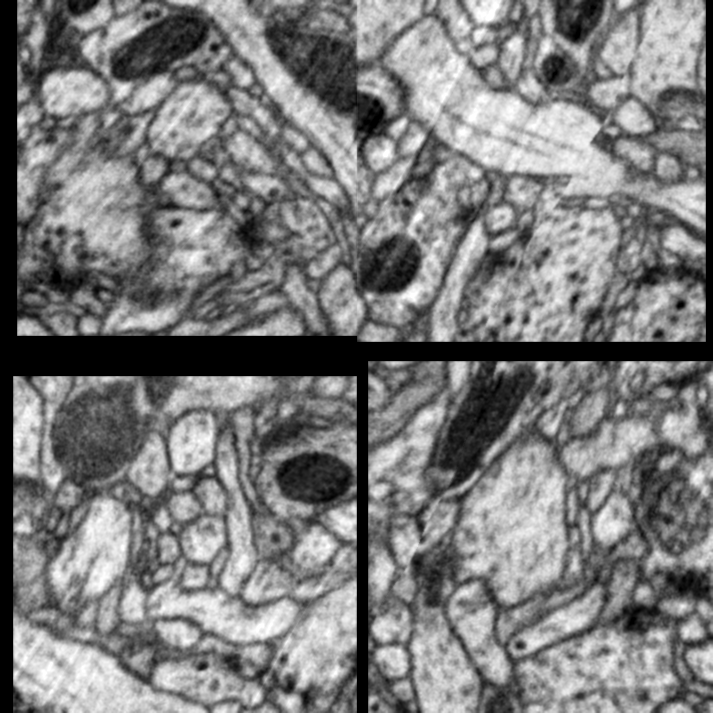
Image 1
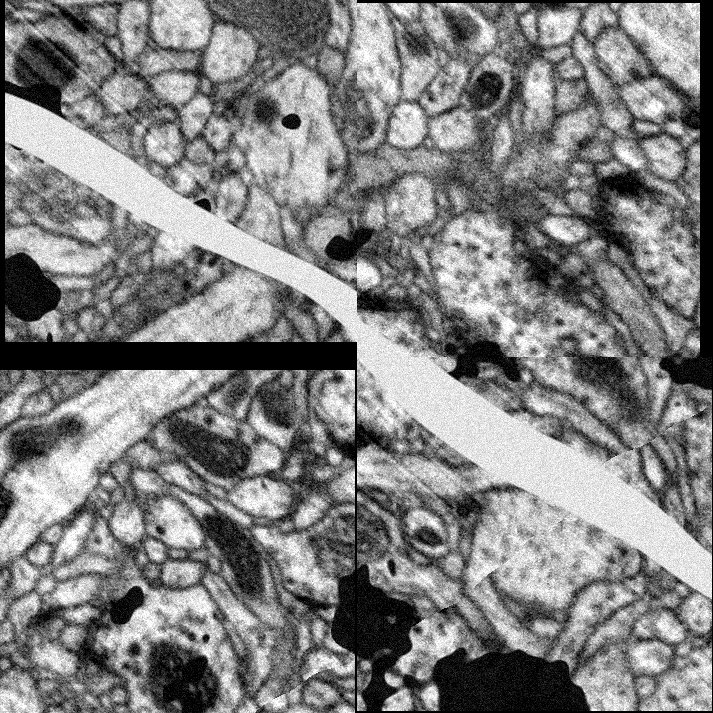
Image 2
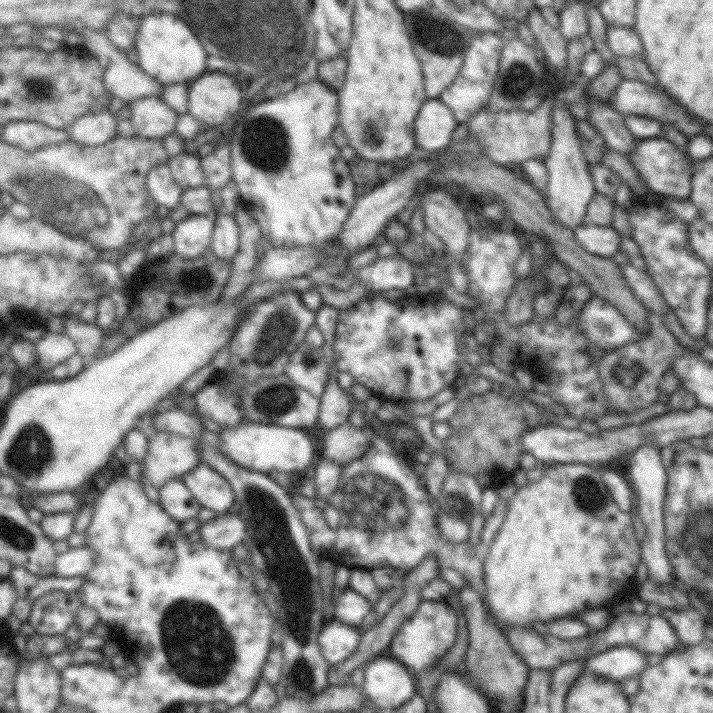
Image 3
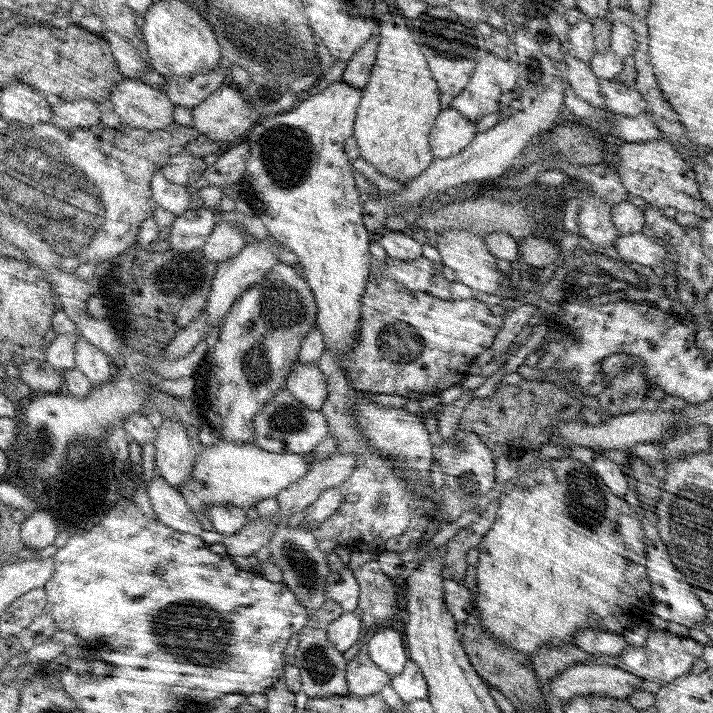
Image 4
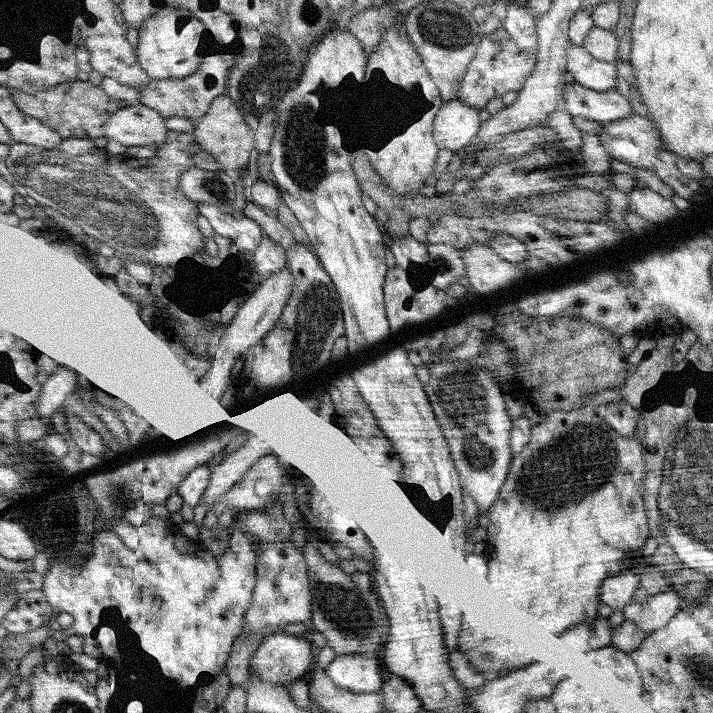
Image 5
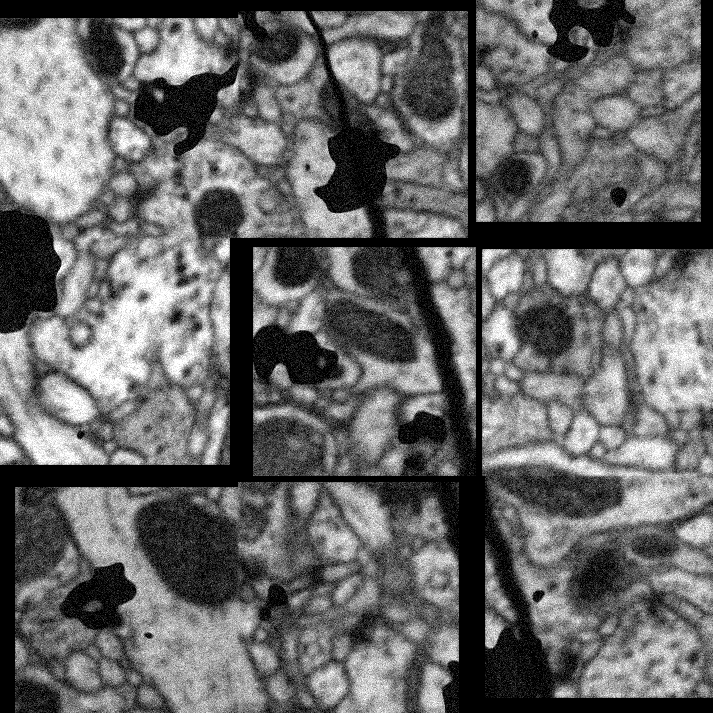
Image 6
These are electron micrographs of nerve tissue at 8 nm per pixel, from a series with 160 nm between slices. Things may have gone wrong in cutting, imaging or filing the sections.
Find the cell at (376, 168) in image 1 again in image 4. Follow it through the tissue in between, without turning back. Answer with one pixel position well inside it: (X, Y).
(656, 171)

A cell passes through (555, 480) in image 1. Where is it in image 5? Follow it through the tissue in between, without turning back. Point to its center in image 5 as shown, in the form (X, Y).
(572, 507)

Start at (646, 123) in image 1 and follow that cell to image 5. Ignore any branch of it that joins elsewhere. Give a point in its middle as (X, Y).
(455, 126)

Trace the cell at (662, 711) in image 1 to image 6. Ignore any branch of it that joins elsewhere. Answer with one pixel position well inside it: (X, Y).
(329, 685)

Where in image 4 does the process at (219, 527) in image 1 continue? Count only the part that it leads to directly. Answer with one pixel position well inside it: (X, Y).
(171, 197)

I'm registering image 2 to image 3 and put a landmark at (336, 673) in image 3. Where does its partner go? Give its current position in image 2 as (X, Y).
(339, 692)

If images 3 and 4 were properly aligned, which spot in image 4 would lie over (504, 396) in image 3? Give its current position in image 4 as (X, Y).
(514, 388)

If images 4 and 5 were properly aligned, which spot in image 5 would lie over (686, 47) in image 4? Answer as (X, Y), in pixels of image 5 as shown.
(674, 31)

